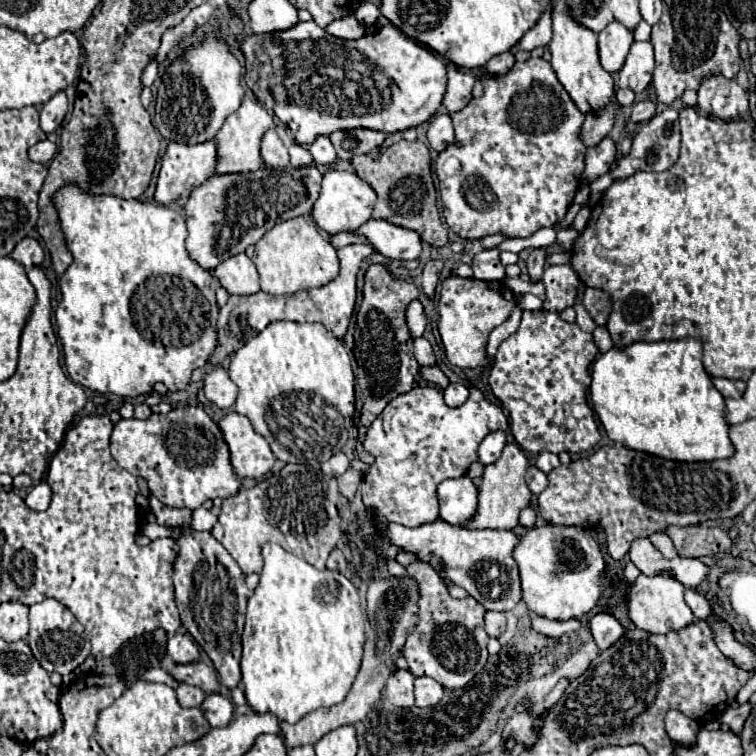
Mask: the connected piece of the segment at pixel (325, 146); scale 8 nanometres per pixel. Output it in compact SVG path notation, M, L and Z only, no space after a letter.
M319 136L311 146L307 146L309 152L313 154L313 160L315 160L315 166L319 168L329 168L337 156L335 156L335 148L331 144L331 140L327 136Z

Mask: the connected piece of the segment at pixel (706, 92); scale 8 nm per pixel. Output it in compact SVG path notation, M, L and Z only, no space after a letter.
M713 74L705 78L697 90L699 110L715 114L723 120L733 120L743 116L749 110L747 90L741 88L735 80L725 78L723 74Z

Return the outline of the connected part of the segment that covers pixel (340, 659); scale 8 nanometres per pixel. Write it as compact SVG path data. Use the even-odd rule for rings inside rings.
M277 544L263 546L263 560L265 566L261 570L259 586L249 598L243 630L243 692L255 712L273 712L281 722L295 724L317 708L339 704L349 692L361 666L365 616L359 606L357 588L341 572L321 572Z

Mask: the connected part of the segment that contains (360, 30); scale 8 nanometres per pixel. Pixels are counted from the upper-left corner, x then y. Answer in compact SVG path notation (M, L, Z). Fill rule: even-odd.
M349 14L347 18L339 18L339 20L331 22L325 30L327 30L331 36L343 38L343 40L357 40L357 38L365 36L365 26L359 24L353 14Z

